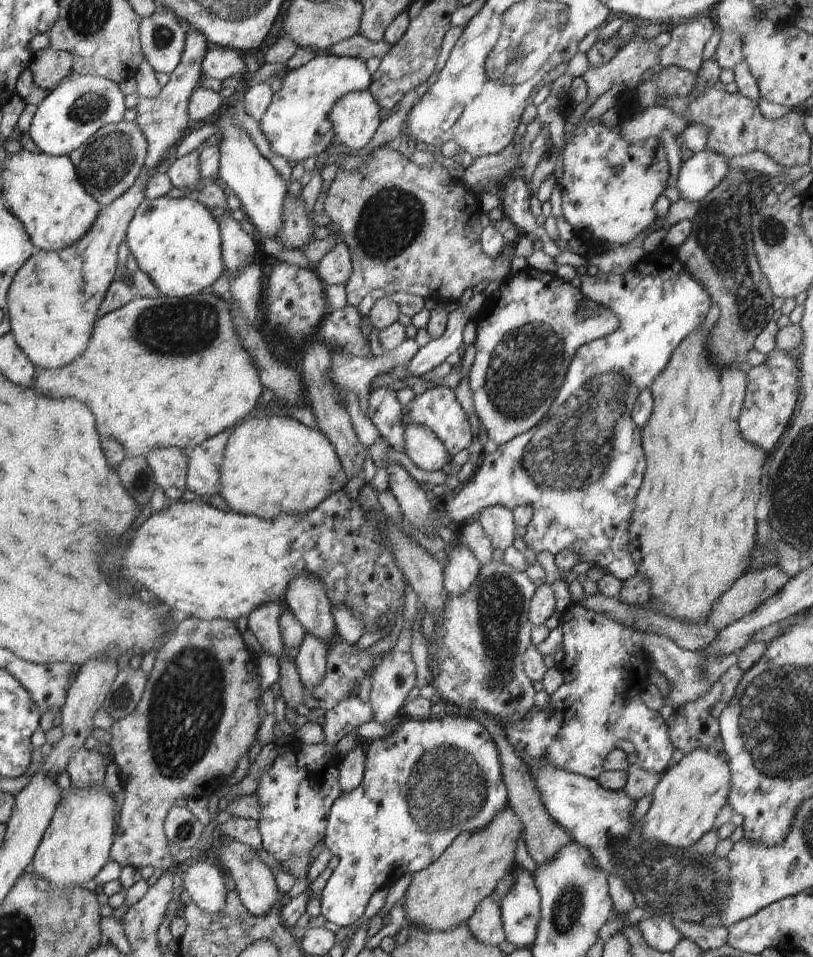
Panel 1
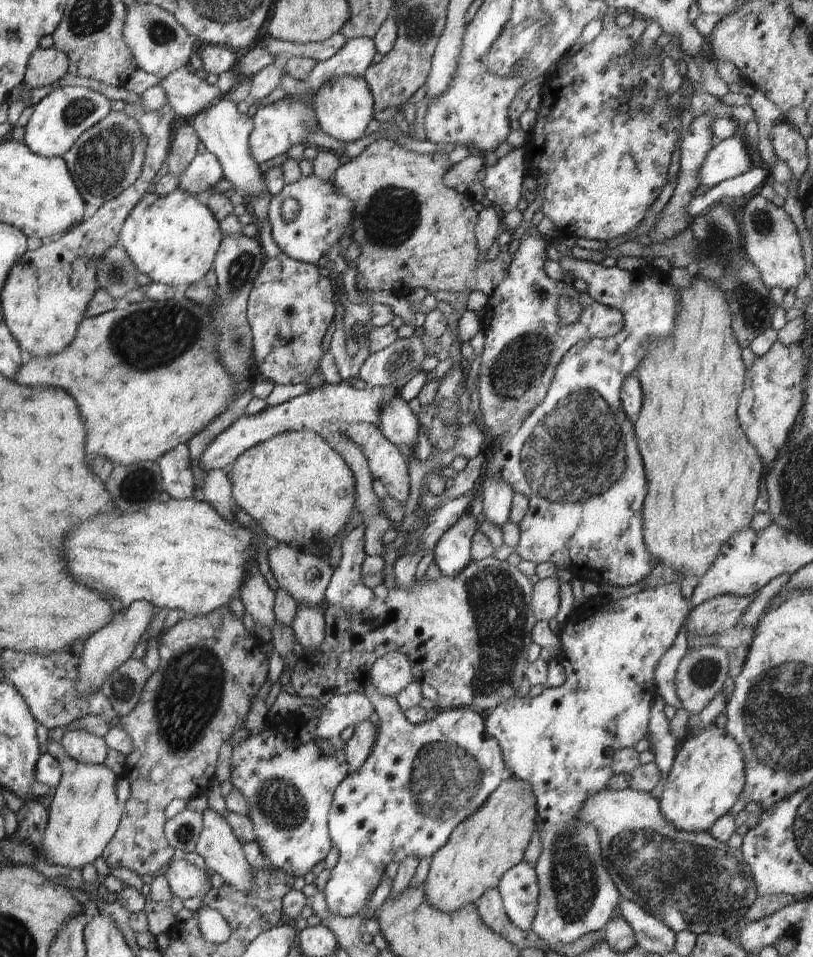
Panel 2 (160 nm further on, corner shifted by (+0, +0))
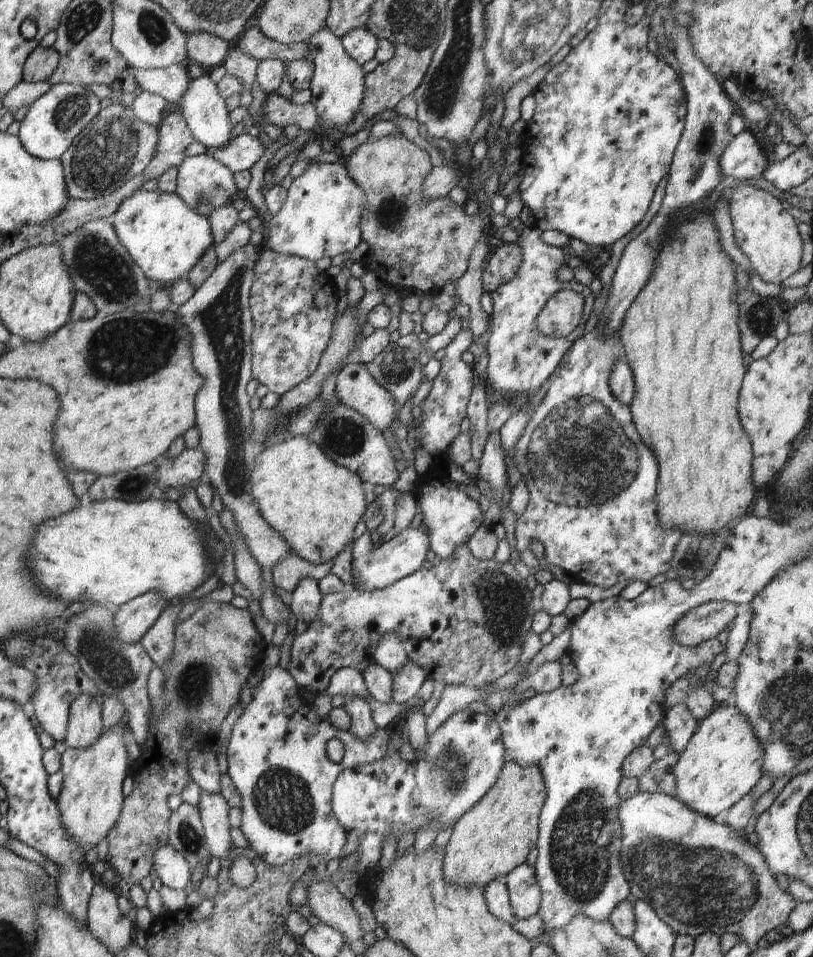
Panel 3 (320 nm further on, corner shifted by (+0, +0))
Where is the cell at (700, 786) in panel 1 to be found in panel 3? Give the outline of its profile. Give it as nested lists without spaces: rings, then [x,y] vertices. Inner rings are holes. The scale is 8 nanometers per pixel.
[[[716,704],[679,755],[674,768],[676,800],[706,818],[730,811],[762,778],[762,746],[755,737],[755,728],[736,705]]]

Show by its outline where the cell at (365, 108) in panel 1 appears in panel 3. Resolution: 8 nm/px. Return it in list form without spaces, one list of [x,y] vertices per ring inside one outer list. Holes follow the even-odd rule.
[[[327,27],[321,28],[307,41],[305,54],[315,64],[313,77],[310,83],[311,103],[315,107],[317,116],[329,120],[336,126],[346,128],[353,122],[358,107],[361,105],[365,88],[365,73],[362,67],[353,59],[342,46],[339,36],[336,36]]]

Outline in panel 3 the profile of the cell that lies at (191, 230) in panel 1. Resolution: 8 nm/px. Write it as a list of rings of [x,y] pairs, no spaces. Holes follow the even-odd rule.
[[[140,189],[120,203],[110,223],[146,278],[166,286],[186,278],[194,263],[214,244],[207,218],[191,209],[175,192]]]

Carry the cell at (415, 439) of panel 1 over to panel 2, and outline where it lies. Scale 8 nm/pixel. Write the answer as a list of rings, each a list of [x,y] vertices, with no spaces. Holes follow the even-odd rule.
[[[397,396],[382,404],[380,426],[377,428],[397,447],[404,444],[413,448],[417,444],[420,422],[409,404]]]

